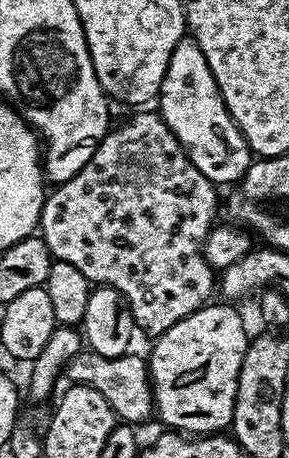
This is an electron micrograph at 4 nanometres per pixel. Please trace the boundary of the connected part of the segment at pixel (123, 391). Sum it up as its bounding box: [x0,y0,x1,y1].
[66,349,154,424]

